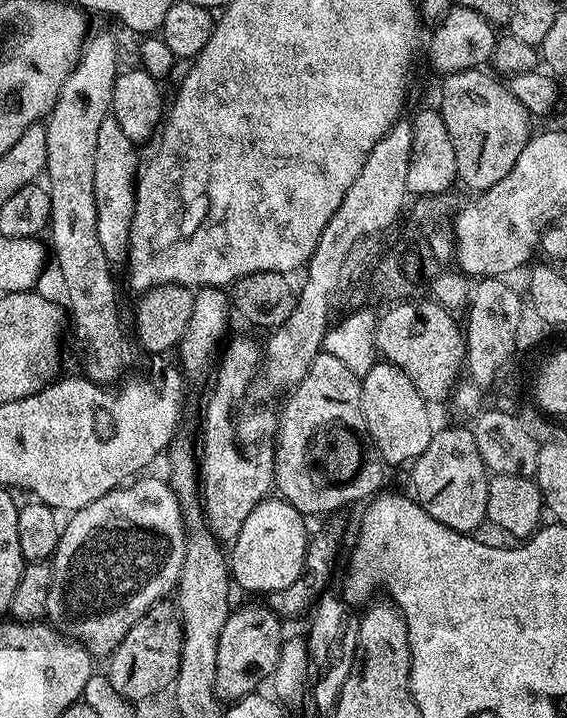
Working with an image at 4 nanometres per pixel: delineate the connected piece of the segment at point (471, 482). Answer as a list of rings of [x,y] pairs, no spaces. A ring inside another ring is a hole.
[[[471,427],[468,428],[440,428],[432,433],[429,446],[415,460],[411,461],[412,488],[416,503],[421,504],[427,512],[438,522],[450,526],[450,530],[475,533],[476,527],[486,520],[486,494],[488,493],[488,481],[490,473],[485,468],[482,458],[478,454],[476,434]]]

